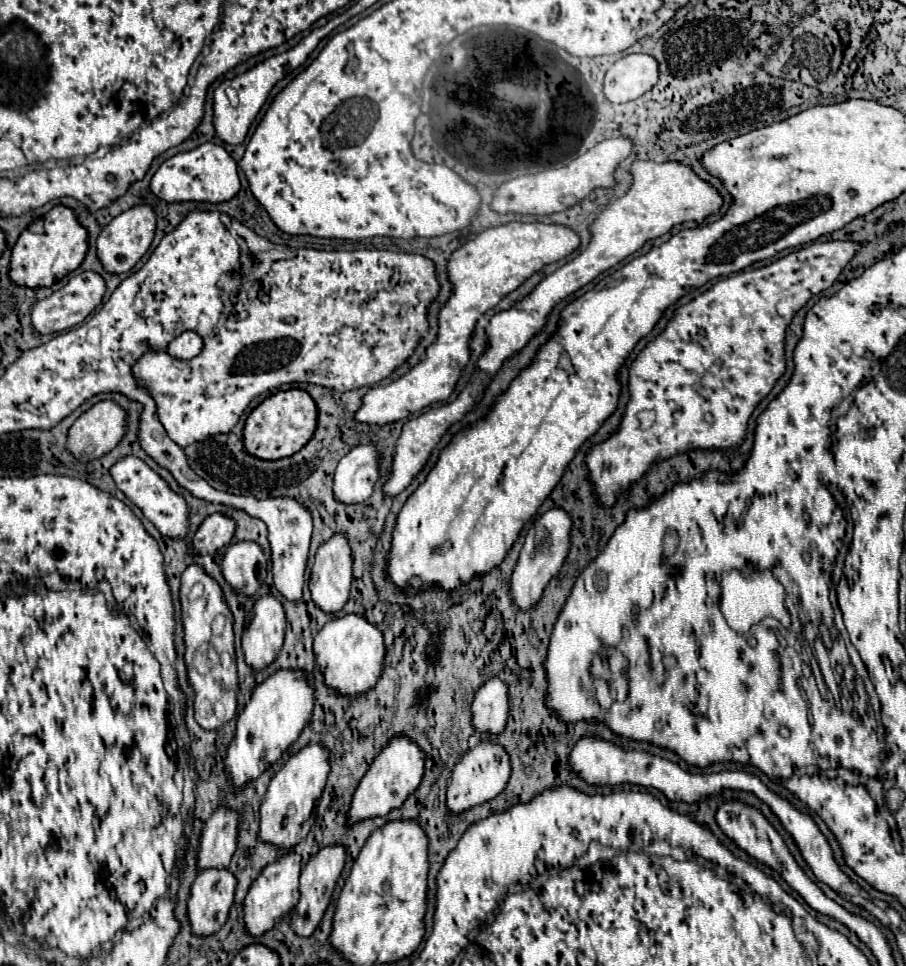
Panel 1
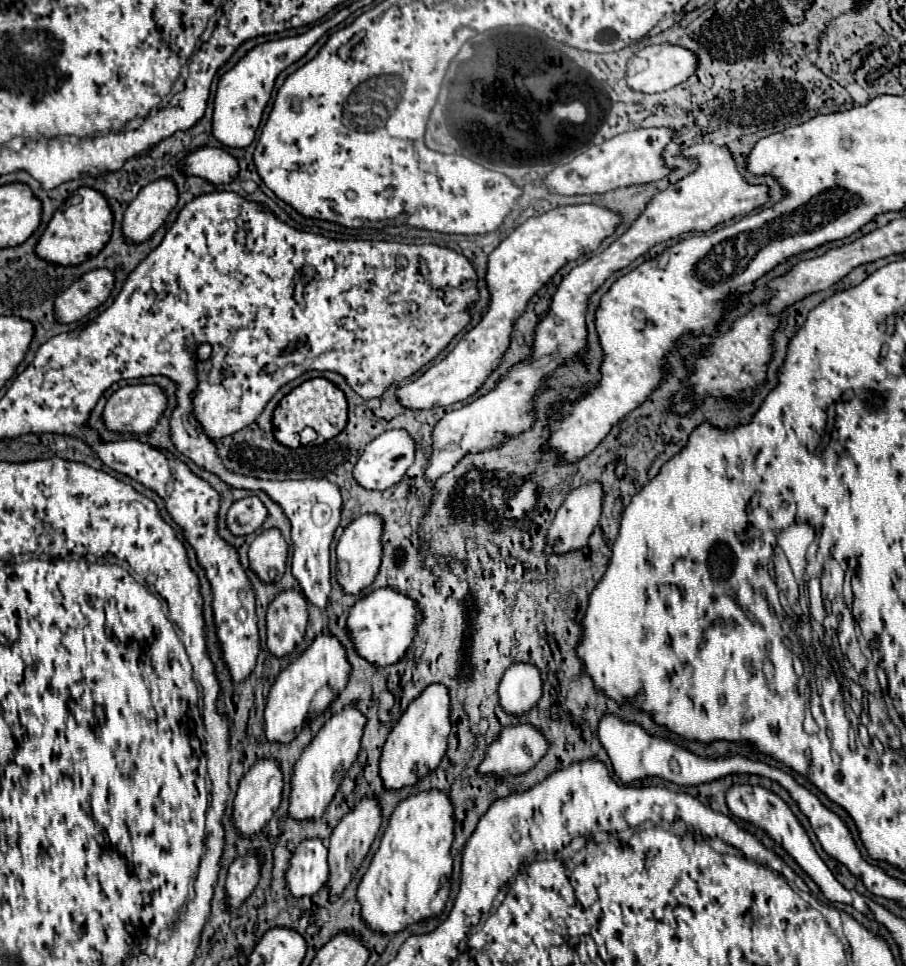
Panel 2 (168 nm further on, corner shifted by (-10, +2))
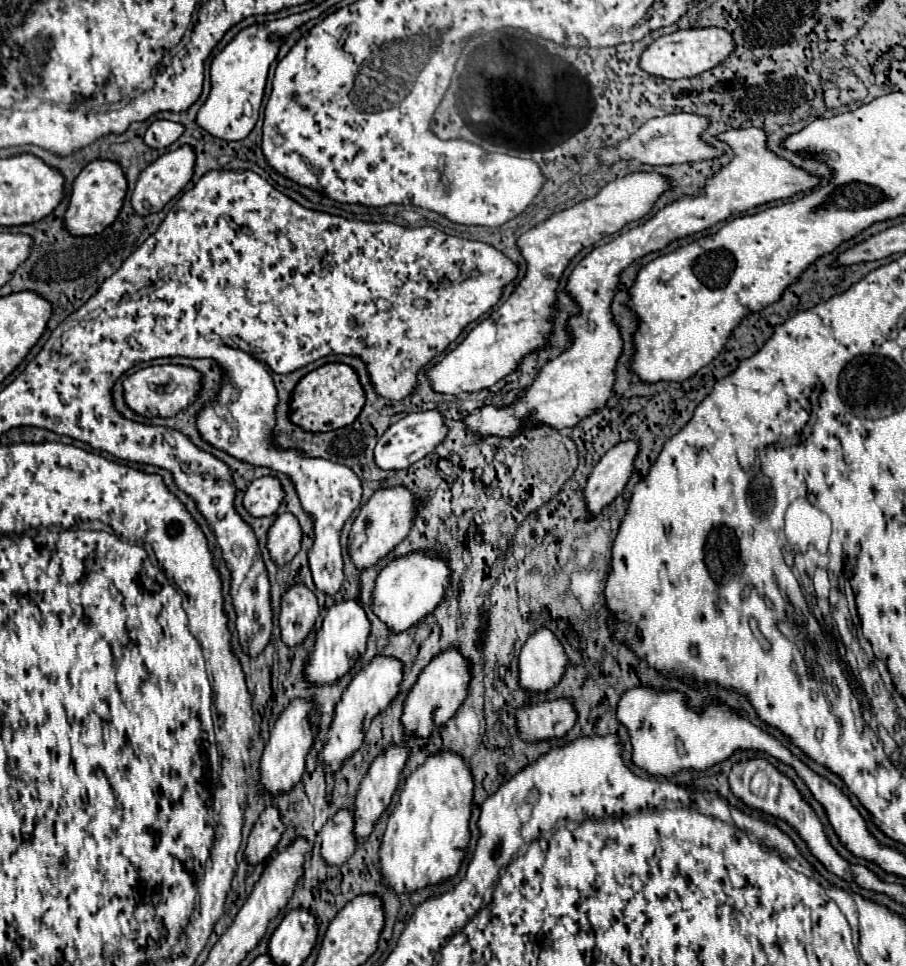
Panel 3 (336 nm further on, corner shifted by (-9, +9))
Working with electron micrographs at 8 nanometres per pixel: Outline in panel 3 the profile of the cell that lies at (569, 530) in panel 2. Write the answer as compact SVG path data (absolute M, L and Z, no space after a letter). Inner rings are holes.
M621 442L613 446L593 468L583 488L583 500L589 518L597 516L617 494L623 492L633 472L635 456L637 456L637 444Z

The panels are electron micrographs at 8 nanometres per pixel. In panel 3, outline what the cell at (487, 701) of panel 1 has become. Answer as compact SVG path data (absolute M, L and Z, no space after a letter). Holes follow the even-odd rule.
M541 628L523 644L519 654L519 684L527 692L547 692L563 676L567 656L551 630Z

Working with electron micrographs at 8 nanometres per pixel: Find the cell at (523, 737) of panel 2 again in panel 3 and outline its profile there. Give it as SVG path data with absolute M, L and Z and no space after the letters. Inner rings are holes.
M565 698L519 708L515 716L517 732L521 732L521 740L529 740L529 744L563 738L575 722L573 706Z

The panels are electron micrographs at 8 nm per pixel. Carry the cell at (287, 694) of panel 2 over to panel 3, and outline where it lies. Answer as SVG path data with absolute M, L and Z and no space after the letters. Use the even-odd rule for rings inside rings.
M355 600L333 604L327 610L327 616L323 618L323 626L317 630L313 652L309 654L309 660L305 662L305 668L303 668L303 680L317 686L335 684L341 676L345 676L353 668L353 664L365 652L369 630L371 630L371 624L365 616L365 610Z

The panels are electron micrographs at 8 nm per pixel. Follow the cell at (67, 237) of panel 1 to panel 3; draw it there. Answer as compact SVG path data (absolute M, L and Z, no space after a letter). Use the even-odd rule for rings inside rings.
M109 160L89 162L73 182L69 208L65 210L65 228L69 228L73 236L95 236L97 232L103 232L117 218L123 206L125 190L127 190L127 180L119 164Z

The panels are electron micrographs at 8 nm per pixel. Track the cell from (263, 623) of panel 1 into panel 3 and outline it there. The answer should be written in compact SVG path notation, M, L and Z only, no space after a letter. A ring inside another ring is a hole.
M291 586L281 598L281 612L279 612L279 630L281 640L287 646L297 646L313 628L319 616L319 606L315 594L303 586Z

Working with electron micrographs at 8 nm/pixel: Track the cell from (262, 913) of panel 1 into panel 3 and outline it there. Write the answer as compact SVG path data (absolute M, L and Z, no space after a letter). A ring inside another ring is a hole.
M339 810L319 832L321 858L327 864L345 864L345 860L355 852L357 842L353 838L353 812Z

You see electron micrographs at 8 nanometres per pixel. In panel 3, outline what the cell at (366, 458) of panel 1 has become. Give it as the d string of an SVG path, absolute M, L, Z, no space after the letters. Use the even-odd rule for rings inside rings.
M419 412L419 414L407 414L399 422L391 424L385 434L377 440L373 448L373 460L381 470L403 470L415 464L417 460L425 458L447 434L447 428L443 424L443 418L439 412Z

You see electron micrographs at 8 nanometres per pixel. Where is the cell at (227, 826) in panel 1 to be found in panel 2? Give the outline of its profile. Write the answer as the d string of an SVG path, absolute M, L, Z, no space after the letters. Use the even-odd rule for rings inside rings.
M260 759L256 765L242 777L236 799L234 799L234 825L244 837L252 837L260 833L260 829L272 819L274 811L278 809L282 801L284 791L284 779L282 769L276 759Z

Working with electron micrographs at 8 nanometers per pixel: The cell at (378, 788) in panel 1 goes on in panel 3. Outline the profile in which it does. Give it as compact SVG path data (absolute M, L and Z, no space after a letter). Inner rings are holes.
M449 648L447 652L435 656L421 672L417 684L411 688L405 700L405 708L401 714L401 726L405 728L405 734L417 738L431 738L437 730L441 730L463 704L467 696L469 678L469 664L455 648Z

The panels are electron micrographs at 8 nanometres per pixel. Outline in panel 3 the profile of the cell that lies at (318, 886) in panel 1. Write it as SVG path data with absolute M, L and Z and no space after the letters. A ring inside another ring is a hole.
M389 746L383 754L379 754L375 758L375 762L371 764L369 772L365 774L359 790L357 790L357 796L355 796L355 804L353 804L353 818L355 818L355 826L353 826L353 836L355 840L361 844L369 838L369 832L373 832L373 824L379 820L379 816L385 812L385 808L391 804L391 796L393 792L397 790L397 784L399 784L399 774L405 766L405 760L407 760L407 754L409 754L409 748L407 746Z

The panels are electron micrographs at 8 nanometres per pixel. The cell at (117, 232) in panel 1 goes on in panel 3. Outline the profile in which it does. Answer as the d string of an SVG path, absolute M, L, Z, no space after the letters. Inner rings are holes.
M181 146L181 148L173 150L173 152L167 152L167 154L159 156L137 178L137 186L135 186L133 196L131 196L133 210L139 216L149 216L153 212L159 212L191 180L191 176L193 176L193 164L195 164L195 154L193 154L193 148L191 146Z

